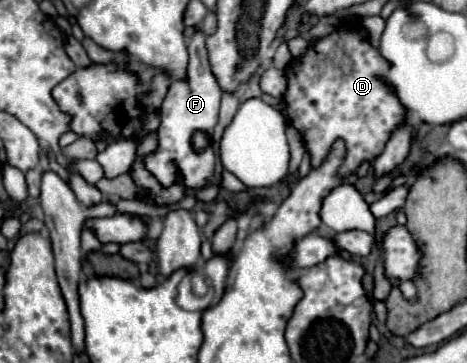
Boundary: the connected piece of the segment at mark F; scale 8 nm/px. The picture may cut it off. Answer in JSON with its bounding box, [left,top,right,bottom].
[143,31,223,189]

